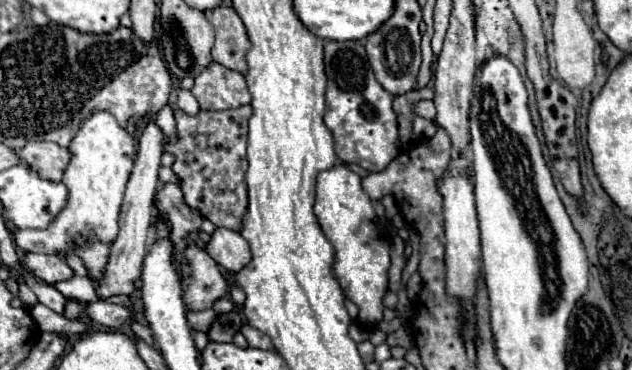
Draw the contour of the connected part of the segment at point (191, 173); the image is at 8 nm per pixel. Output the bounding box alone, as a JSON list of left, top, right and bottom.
[165,106,251,230]

